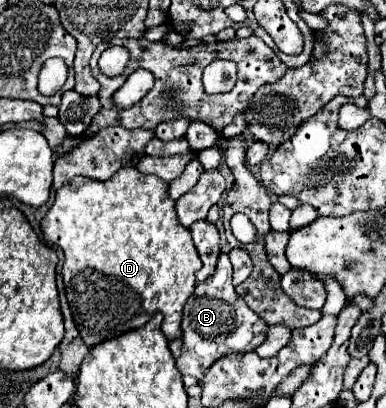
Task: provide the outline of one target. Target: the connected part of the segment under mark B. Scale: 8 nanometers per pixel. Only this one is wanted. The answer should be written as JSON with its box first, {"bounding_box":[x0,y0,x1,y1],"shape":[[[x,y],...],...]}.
{"bounding_box":[176,253,268,379],"shape":[[[220,253],[216,271],[206,281],[198,283],[194,293],[184,305],[182,319],[182,353],[176,359],[176,367],[182,375],[202,379],[204,371],[220,357],[228,353],[254,351],[266,339],[268,325],[240,299],[232,285],[232,263],[226,253]]]}

